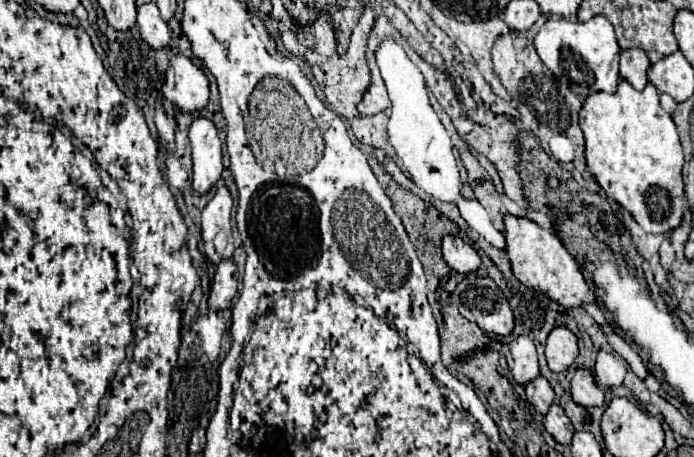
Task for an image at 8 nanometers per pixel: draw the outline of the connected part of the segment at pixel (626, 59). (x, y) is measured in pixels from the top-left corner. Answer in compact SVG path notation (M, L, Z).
M640 48L632 50L622 50L620 54L620 76L630 82L636 90L644 90L648 84L648 70L650 70L650 60Z

